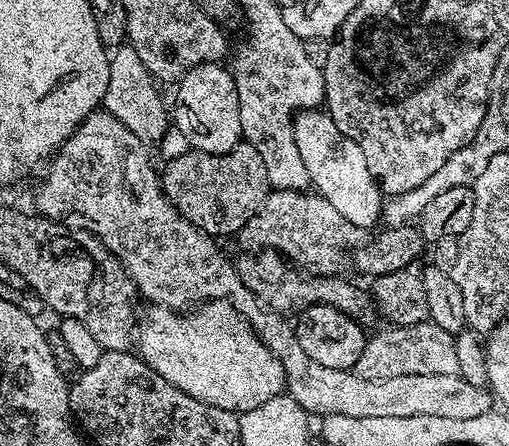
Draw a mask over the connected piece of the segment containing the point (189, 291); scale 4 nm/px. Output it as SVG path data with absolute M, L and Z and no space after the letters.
M98 109L90 113L77 126L77 132L65 142L57 154L52 156L53 171L45 175L45 183L37 187L33 203L36 214L67 225L71 229L86 231L95 236L105 248L124 265L125 271L137 288L140 298L150 299L155 307L168 307L171 311L185 313L194 305L215 299L231 301L233 308L253 326L257 336L271 349L285 370L285 385L288 394L313 417L342 415L343 417L440 417L444 414L470 415L482 406L483 396L472 383L456 374L444 375L426 371L413 376L392 377L383 381L367 381L359 377L356 370L327 369L303 353L299 345L294 324L289 323L280 311L271 311L261 300L254 297L251 289L239 277L234 260L228 259L214 240L191 221L187 221L175 210L173 203L161 192L161 177L158 168L149 160L146 144L111 112Z

